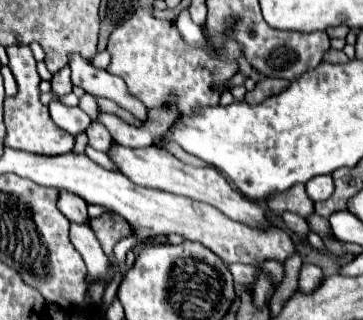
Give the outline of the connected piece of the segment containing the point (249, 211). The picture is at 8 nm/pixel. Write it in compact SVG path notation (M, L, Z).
M115 146L115 148L111 148L109 158L119 166L121 174L125 174L127 178L131 178L135 184L149 186L149 188L159 188L159 190L167 190L167 192L173 192L173 194L179 194L179 196L187 196L191 200L207 202L207 204L219 208L229 218L245 222L245 224L255 226L255 228L265 228L269 224L267 218L265 218L263 208L257 202L251 202L249 198L243 198L243 194L239 194L239 190L235 190L223 178L223 174L217 172L215 168L211 168L211 166L195 168L195 166L183 164L173 154L169 154L165 150L159 150L155 146L147 146L147 148Z

